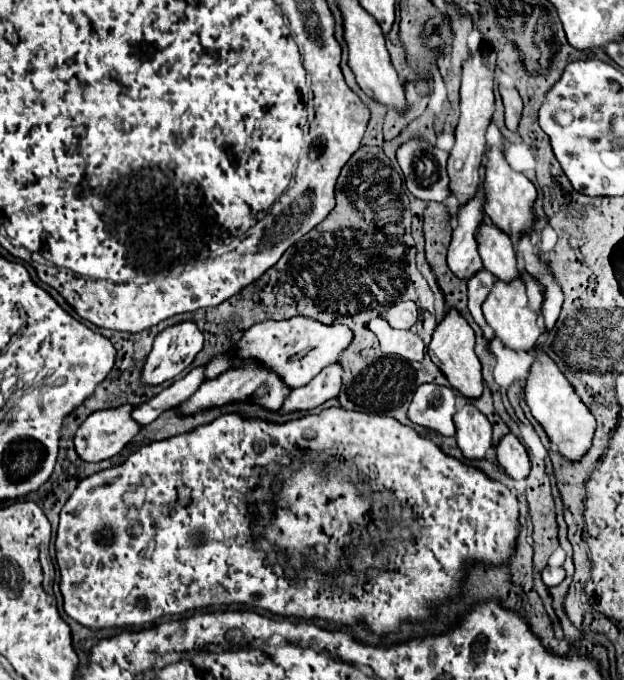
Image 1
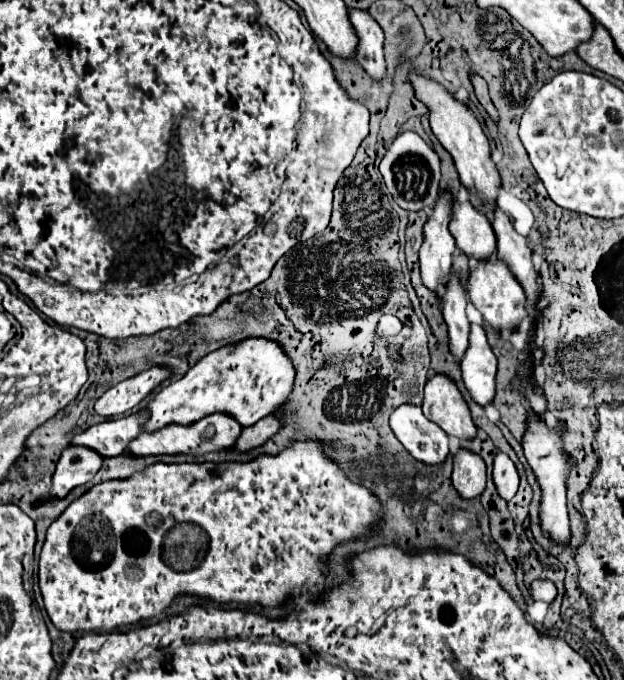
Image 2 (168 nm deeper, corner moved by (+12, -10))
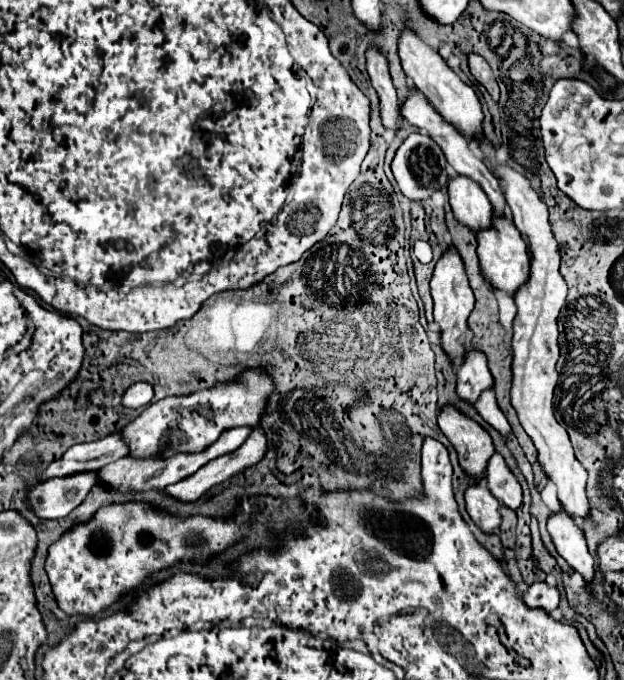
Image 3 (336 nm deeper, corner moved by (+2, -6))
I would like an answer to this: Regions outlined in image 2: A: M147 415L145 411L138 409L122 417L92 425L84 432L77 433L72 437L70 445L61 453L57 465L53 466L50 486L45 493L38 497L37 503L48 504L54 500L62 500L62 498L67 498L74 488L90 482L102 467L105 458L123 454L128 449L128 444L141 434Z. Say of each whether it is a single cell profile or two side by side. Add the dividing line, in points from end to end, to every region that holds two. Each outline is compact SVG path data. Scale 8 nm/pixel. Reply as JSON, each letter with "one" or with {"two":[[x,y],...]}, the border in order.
{"A":{"two":[[70,445],[78,444],[90,447],[104,458]]}}

